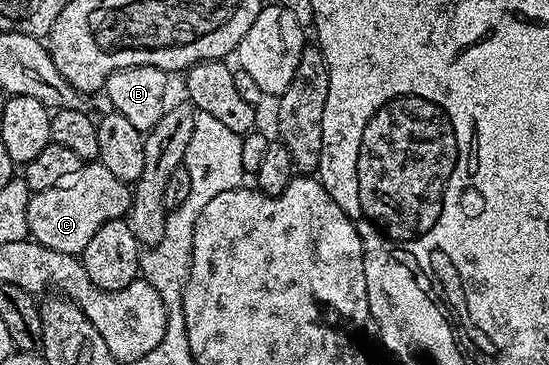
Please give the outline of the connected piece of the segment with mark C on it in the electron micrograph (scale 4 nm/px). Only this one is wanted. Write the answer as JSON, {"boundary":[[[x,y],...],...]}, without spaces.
{"boundary":[[[98,160],[88,162],[83,171],[61,186],[34,191],[29,200],[28,235],[53,252],[82,255],[101,224],[123,218],[131,209],[132,187],[117,180]]]}

